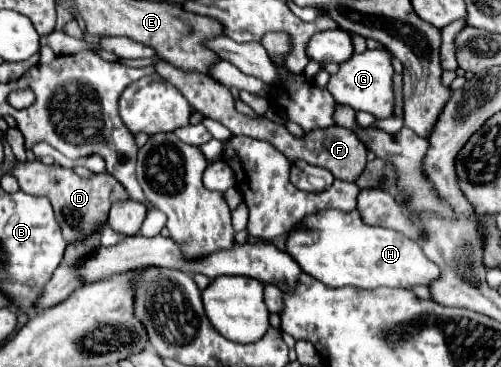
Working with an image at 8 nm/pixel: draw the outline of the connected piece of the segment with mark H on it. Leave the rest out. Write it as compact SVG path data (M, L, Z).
M319 210L305 216L299 226L301 228L289 232L285 240L285 252L295 258L305 274L311 274L329 288L411 288L415 284L429 284L439 276L439 268L425 258L417 240L407 238L397 230L367 226L357 210Z

